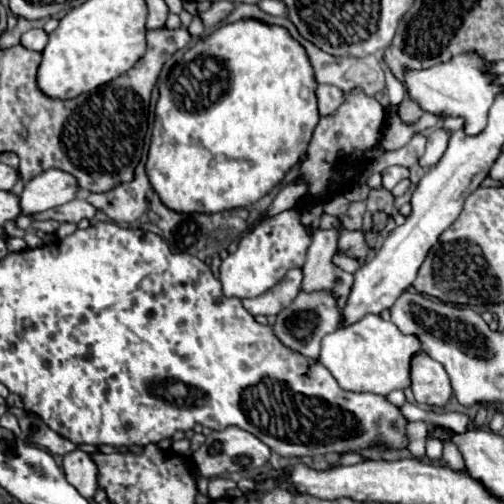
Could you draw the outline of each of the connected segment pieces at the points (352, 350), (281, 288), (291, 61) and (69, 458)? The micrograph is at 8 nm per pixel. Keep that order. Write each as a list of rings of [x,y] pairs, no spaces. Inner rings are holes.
[[[365,315],[363,319],[337,327],[321,341],[319,363],[331,371],[337,383],[345,391],[367,391],[387,395],[395,389],[409,387],[409,363],[415,353],[421,351],[417,337],[407,337],[391,321],[383,321],[379,315]]]
[[[289,269],[285,277],[263,295],[243,299],[243,307],[251,315],[277,315],[297,297],[297,293],[301,291],[301,279],[303,279],[301,269]]]
[[[239,19],[235,23],[225,23],[217,31],[213,31],[209,37],[197,41],[191,49],[183,53],[183,57],[177,61],[177,65],[171,69],[167,81],[159,87],[159,101],[155,107],[155,127],[151,137],[151,149],[147,159],[147,175],[153,185],[153,189],[159,193],[161,201],[173,209],[183,213],[217,213],[225,209],[235,207],[247,207],[255,201],[259,201],[263,195],[267,195],[307,153],[307,145],[311,141],[313,129],[319,123],[319,111],[317,111],[317,97],[315,97],[317,81],[313,67],[309,63],[305,47],[291,37],[291,33],[285,27],[279,25],[267,25],[257,19]]]
[[[81,449],[67,453],[63,457],[63,471],[67,481],[85,497],[91,499],[99,489],[97,483],[97,465],[93,457]]]

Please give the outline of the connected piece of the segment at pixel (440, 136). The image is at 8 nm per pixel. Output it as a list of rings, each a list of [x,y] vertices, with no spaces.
[[[435,129],[427,139],[425,153],[419,157],[419,165],[421,167],[433,167],[441,159],[441,155],[445,153],[447,141],[449,141],[449,133],[445,133],[443,129]]]

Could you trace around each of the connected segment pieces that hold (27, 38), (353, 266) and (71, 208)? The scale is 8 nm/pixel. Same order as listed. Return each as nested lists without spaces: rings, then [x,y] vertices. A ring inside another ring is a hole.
[[[31,29],[27,33],[21,35],[21,43],[27,47],[27,49],[33,49],[33,51],[43,51],[45,45],[47,45],[47,33],[43,29]]]
[[[335,255],[333,257],[333,265],[337,265],[343,271],[349,271],[349,273],[355,273],[361,267],[361,263],[357,259],[351,259],[347,255]]]
[[[73,199],[57,209],[49,209],[49,211],[35,215],[35,219],[57,219],[59,223],[63,223],[63,221],[79,223],[81,219],[93,219],[95,213],[97,213],[97,209],[91,203],[87,203],[83,199]]]

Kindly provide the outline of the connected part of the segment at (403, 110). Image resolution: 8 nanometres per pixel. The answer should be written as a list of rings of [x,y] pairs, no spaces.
[[[403,101],[403,105],[399,107],[397,115],[401,117],[401,121],[403,121],[403,123],[415,123],[415,121],[421,117],[419,107],[417,107],[413,101]]]

